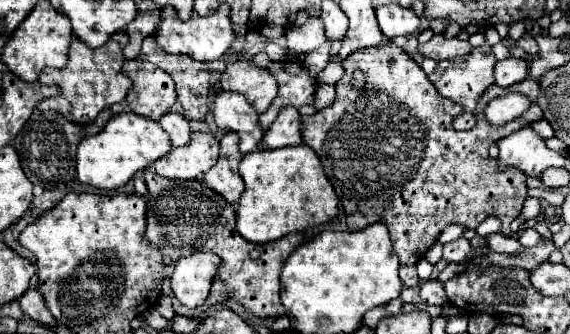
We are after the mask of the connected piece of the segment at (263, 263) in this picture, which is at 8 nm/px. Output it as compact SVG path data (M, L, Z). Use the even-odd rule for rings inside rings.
M150 168L144 170L144 182L148 186L148 212L146 212L146 238L152 246L160 248L164 256L170 256L172 262L166 266L166 278L162 282L162 292L172 298L174 310L180 316L200 316L198 308L190 310L184 308L170 290L170 274L172 266L178 258L192 254L192 250L200 252L216 252L220 256L220 268L212 282L212 290L204 302L204 308L208 310L214 304L222 304L228 296L236 298L250 316L282 316L284 306L280 302L280 278L274 276L274 272L280 272L286 258L292 254L292 250L302 242L302 234L290 234L282 240L268 242L268 244L252 244L244 240L236 230L236 216L234 206L220 198L218 192L208 188L202 180L168 180Z

